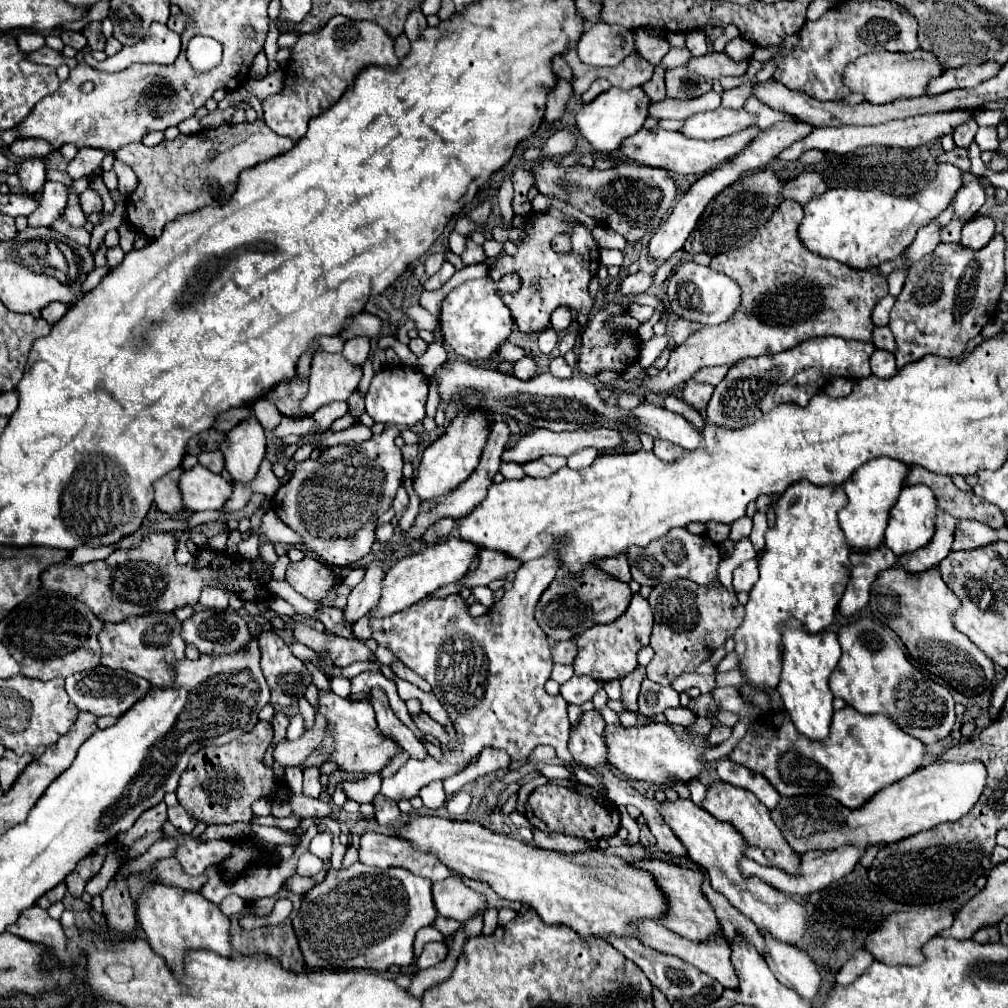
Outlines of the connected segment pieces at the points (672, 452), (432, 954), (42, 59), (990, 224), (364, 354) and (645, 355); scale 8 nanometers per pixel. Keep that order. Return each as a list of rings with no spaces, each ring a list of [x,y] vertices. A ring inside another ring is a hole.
[[[656,438],[656,442],[654,442],[654,454],[662,460],[676,460],[676,456],[680,456],[680,452],[682,452],[682,448],[668,440]]]
[[[428,942],[416,964],[418,964],[418,968],[430,968],[430,966],[438,964],[440,960],[444,960],[446,954],[448,954],[448,948],[444,942]]]
[[[44,46],[44,48],[36,50],[36,52],[30,52],[30,54],[28,54],[28,60],[32,60],[34,64],[54,66],[54,68],[58,68],[60,64],[64,64],[62,54],[60,54],[60,52],[56,52],[56,50],[52,50],[52,48],[48,48],[48,46]]]
[[[976,216],[962,228],[960,244],[972,250],[984,248],[994,236],[994,220],[988,216]]]
[[[360,336],[360,338],[352,338],[352,340],[346,342],[342,356],[344,356],[350,364],[362,366],[362,364],[366,362],[366,358],[370,356],[370,350],[372,350],[370,340],[364,340],[364,336]]]
[[[652,336],[644,346],[642,346],[642,352],[640,352],[640,364],[644,368],[652,366],[654,360],[664,352],[664,348],[668,348],[668,336]],[[652,358],[652,360],[650,360]],[[650,362],[650,364],[648,364]]]

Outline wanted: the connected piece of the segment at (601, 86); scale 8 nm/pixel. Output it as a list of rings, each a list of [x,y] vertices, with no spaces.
[[[600,78],[600,80],[596,80],[596,82],[594,82],[594,84],[592,84],[592,86],[590,86],[586,92],[584,92],[582,100],[588,104],[588,102],[592,102],[592,100],[594,100],[598,94],[606,92],[608,88],[612,88],[612,84],[610,84],[608,80],[602,80],[602,78]]]

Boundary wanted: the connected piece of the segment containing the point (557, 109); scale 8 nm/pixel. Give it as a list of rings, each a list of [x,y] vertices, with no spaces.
[[[558,80],[556,86],[550,90],[548,94],[548,102],[546,102],[546,120],[558,120],[566,108],[566,102],[572,94],[572,86],[566,80]]]

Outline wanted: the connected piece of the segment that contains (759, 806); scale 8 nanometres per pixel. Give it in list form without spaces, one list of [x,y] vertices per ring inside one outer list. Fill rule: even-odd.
[[[726,782],[712,784],[708,788],[708,796],[704,800],[704,810],[708,810],[716,820],[728,822],[736,830],[740,830],[742,836],[748,840],[748,844],[758,846],[758,850],[756,848],[746,850],[746,856],[752,858],[754,862],[758,862],[762,866],[776,866],[776,868],[782,868],[784,872],[790,872],[790,874],[800,872],[800,854],[790,848],[790,844],[786,842],[782,832],[772,822],[770,810],[752,792],[732,786],[732,784],[726,784]],[[772,858],[774,858],[774,862],[772,862]]]

